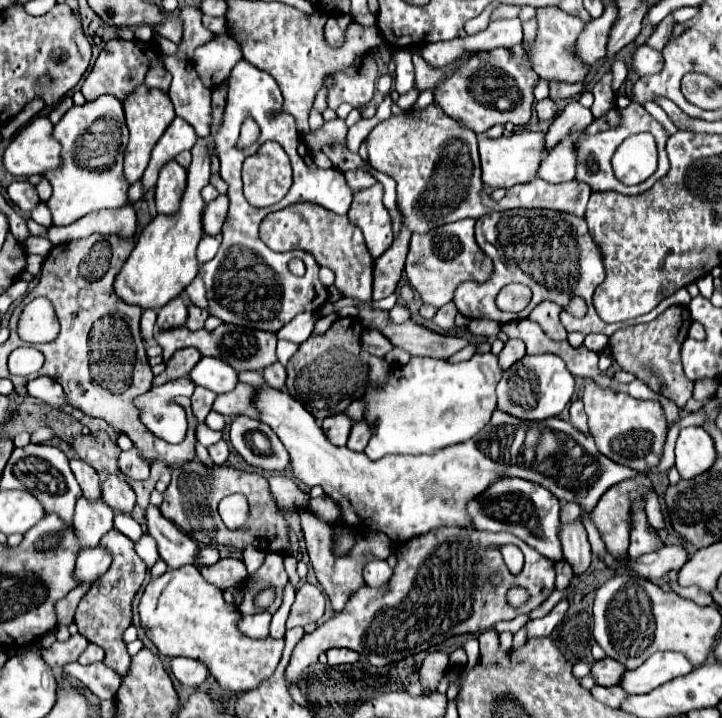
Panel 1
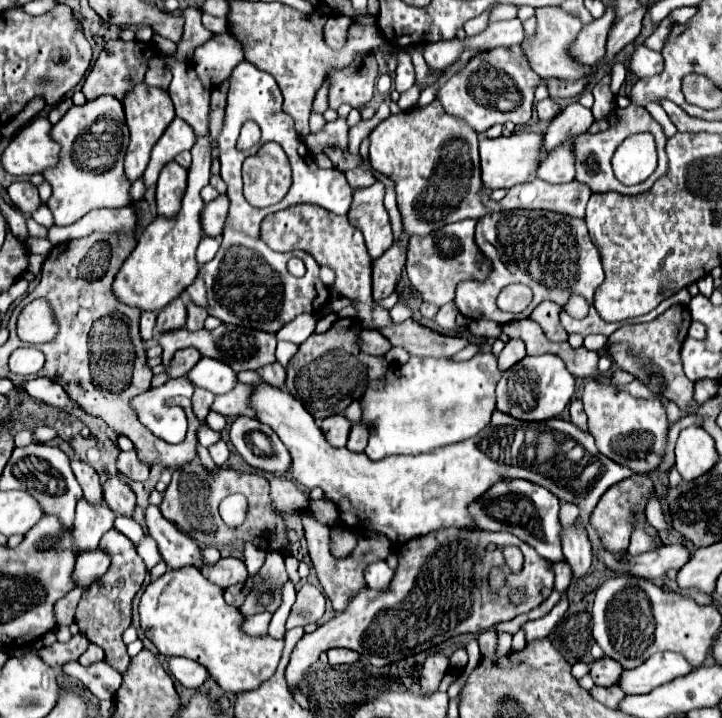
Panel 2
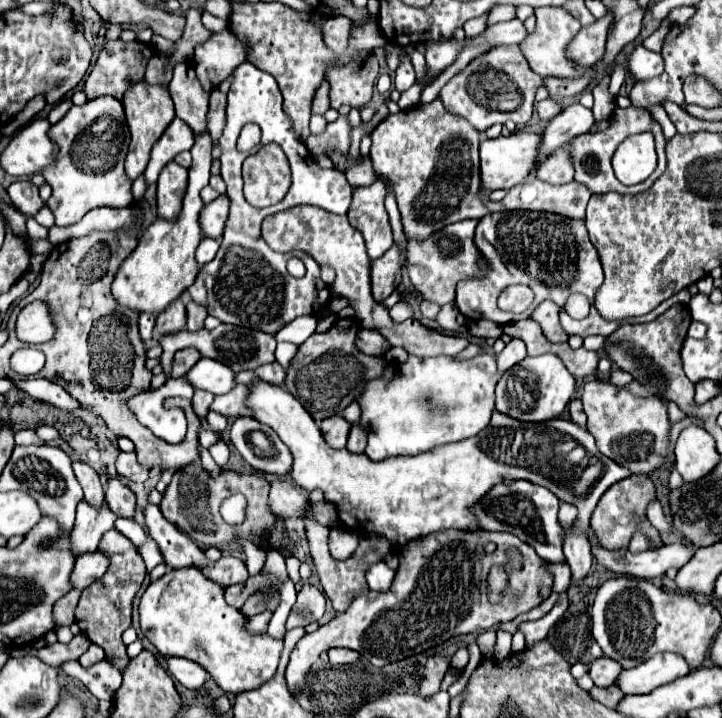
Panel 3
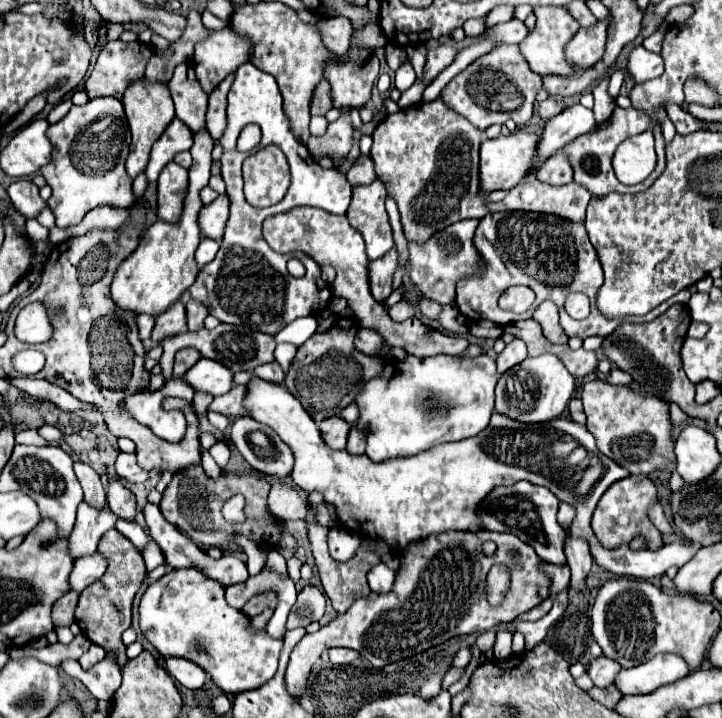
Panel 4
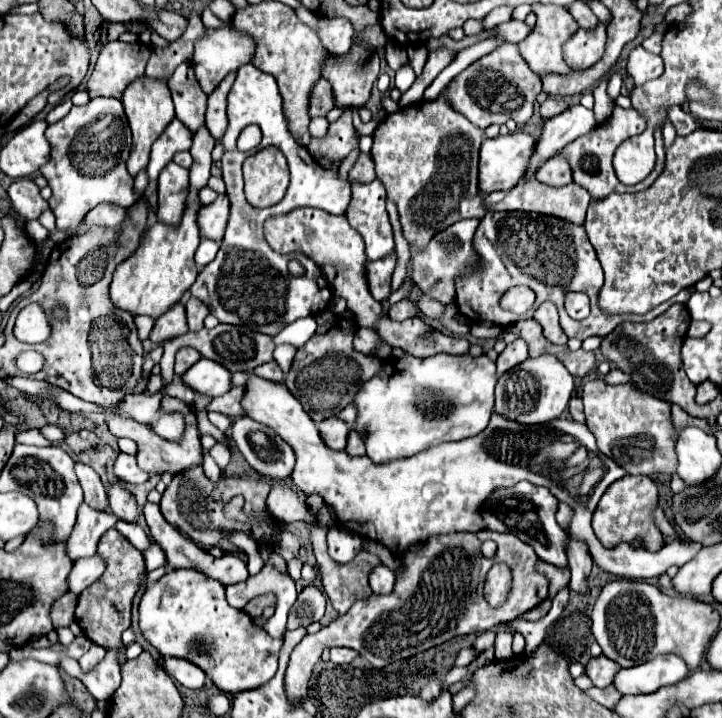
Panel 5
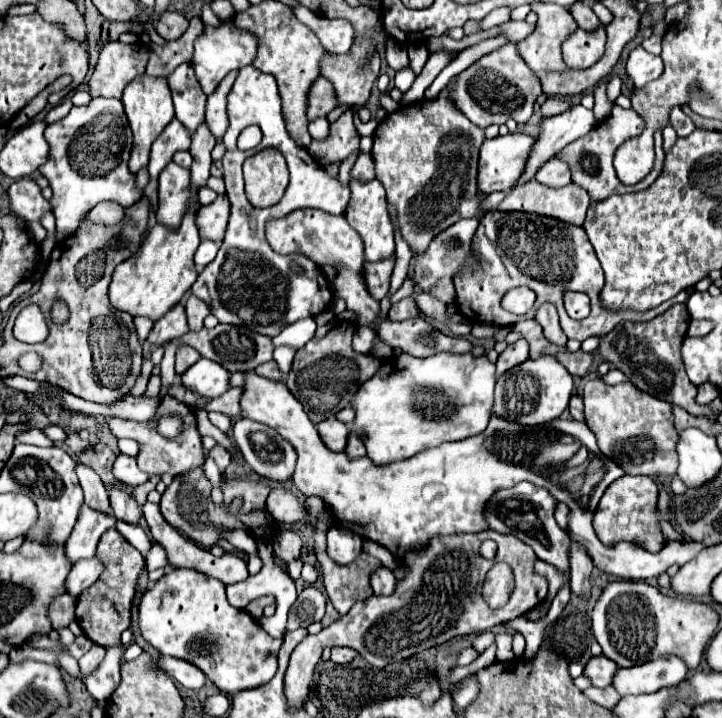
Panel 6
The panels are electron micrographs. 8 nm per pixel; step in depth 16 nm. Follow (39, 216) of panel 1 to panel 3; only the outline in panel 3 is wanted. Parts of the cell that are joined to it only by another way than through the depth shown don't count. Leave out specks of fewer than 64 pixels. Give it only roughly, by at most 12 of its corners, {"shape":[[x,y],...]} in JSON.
{"shape":[[44,206],[33,217],[50,229],[55,225],[51,210]]}

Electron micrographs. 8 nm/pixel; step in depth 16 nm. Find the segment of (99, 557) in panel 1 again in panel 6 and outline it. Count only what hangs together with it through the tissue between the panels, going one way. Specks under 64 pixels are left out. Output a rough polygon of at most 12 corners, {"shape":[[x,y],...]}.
{"shape":[[98,558],[72,566],[66,592],[80,596],[102,574]]}

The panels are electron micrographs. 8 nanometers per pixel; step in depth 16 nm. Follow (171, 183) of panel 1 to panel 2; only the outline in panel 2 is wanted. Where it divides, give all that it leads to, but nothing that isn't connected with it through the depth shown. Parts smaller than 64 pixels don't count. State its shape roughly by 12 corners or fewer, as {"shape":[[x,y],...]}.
{"shape":[[172,160],[156,188],[158,214],[174,218],[186,192],[186,168]]}

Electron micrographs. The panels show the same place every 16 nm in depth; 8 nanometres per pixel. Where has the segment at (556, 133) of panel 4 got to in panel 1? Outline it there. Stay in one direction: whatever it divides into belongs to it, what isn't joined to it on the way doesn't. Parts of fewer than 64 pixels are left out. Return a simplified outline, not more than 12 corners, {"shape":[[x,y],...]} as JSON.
{"shape":[[570,102],[550,124],[544,150],[564,136],[584,132],[594,116],[580,102]]}

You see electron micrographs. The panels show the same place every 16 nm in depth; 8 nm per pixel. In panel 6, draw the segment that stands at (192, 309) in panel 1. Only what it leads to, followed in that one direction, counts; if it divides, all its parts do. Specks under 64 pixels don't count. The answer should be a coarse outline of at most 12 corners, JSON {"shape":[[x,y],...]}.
{"shape":[[190,294],[186,308],[190,330],[202,330],[208,304]]}

